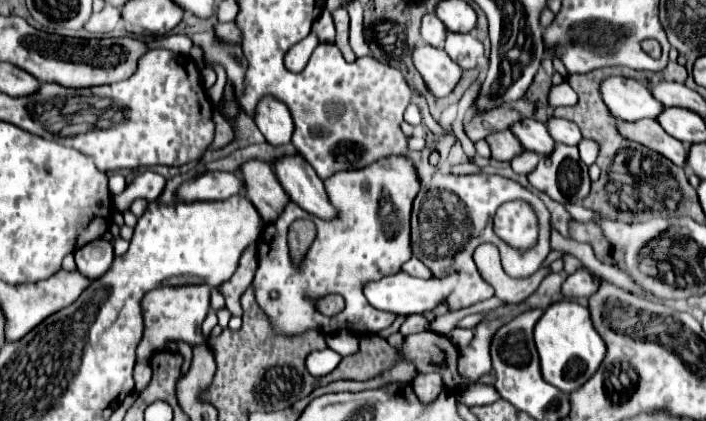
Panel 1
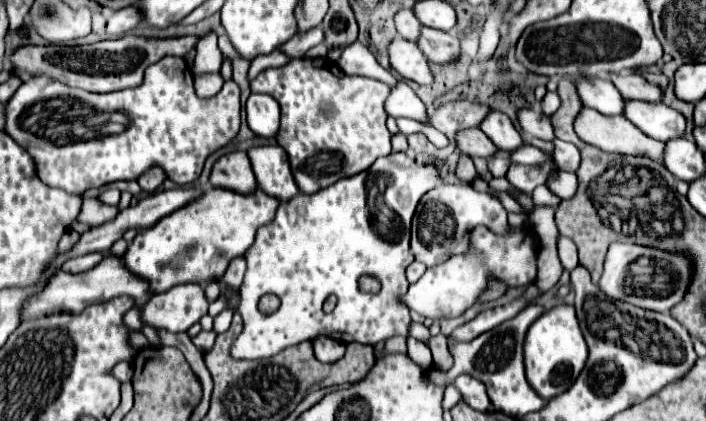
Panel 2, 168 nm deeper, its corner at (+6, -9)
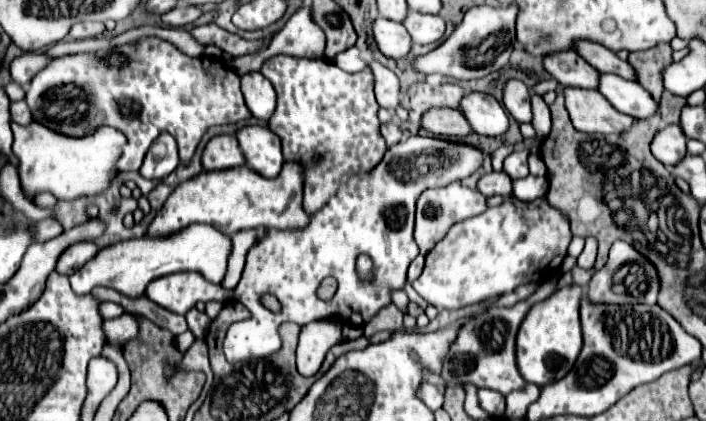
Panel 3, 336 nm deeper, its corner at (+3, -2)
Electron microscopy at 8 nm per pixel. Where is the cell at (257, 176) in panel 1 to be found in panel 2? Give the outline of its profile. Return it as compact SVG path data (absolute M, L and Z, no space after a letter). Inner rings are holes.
M230 151L222 155L212 167L210 183L212 187L224 187L238 193L252 193L258 187L246 151Z

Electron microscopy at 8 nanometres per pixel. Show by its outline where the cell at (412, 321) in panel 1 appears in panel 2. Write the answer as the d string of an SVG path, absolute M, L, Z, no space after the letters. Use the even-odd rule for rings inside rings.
M390 153L374 161L370 169L354 177L340 179L314 195L298 193L290 201L282 201L274 223L260 227L252 247L244 253L248 269L236 307L244 319L244 329L232 343L232 359L250 361L274 357L282 349L310 341L318 335L338 337L346 343L360 341L366 345L376 345L378 341L386 341L394 335L408 337L408 325L412 319L400 297L408 289L406 267L414 261L414 255L410 253L410 223L420 197L436 187L436 179L436 165L422 165L416 159L410 159L406 153ZM362 275L376 275L382 283L380 293L362 293L358 289L358 279ZM266 293L274 293L280 299L280 307L272 315L262 315L258 311L258 299ZM332 293L338 297L338 305L330 315L326 315L322 311L322 303Z

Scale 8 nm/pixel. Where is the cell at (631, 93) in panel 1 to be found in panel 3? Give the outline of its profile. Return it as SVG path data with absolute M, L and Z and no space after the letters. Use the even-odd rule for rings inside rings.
M559 52L543 58L545 70L563 86L597 90L599 88L599 72L585 62L577 52Z

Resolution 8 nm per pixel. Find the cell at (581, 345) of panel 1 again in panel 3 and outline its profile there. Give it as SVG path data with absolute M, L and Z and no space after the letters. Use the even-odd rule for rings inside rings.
M565 286L553 292L547 300L533 306L533 310L529 310L529 314L525 316L517 334L517 366L525 382L537 384L539 388L547 386L555 380L561 380L575 364L583 348L583 334L579 322L581 294L581 286Z

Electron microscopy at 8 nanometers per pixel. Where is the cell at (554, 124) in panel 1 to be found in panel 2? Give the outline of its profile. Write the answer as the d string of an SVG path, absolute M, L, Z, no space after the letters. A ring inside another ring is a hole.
M540 107L518 109L518 123L520 123L522 131L528 133L530 137L538 137L538 139L546 139L546 141L554 139L552 125L550 125L548 117L540 111Z

